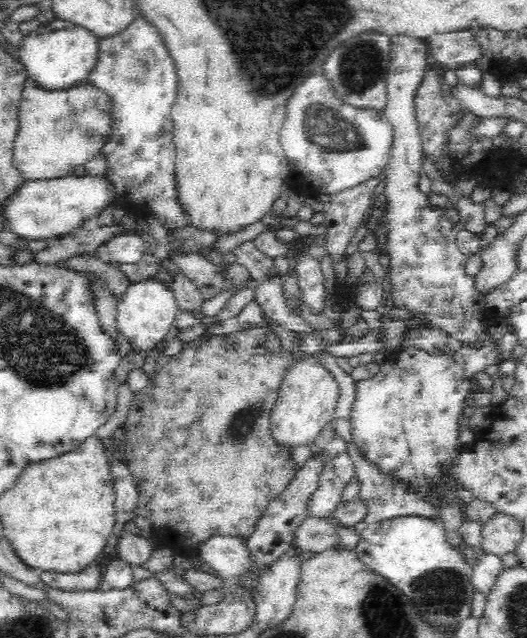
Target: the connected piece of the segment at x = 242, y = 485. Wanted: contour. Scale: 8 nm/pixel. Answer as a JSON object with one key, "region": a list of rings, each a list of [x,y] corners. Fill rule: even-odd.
{"region":[[[247,329],[247,331],[231,332],[230,334],[206,333],[197,340],[185,345],[177,355],[171,355],[166,363],[159,367],[145,389],[133,394],[129,403],[129,411],[121,423],[123,443],[125,447],[126,468],[134,481],[138,493],[135,513],[137,517],[145,517],[151,523],[151,529],[165,531],[169,541],[177,547],[201,547],[207,539],[214,535],[228,535],[249,539],[255,533],[259,521],[263,519],[267,506],[279,497],[291,483],[297,473],[297,461],[286,445],[281,445],[271,435],[269,415],[278,394],[280,379],[285,366],[290,362],[292,351],[284,349],[272,329]]]}

